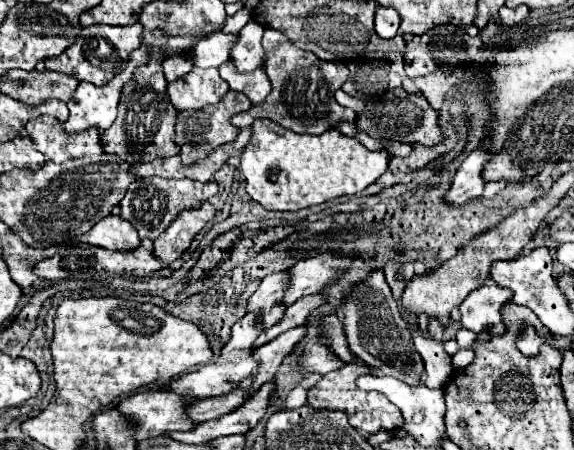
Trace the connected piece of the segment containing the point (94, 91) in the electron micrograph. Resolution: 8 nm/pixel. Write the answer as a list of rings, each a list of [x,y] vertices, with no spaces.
[[[140,47],[138,51],[132,53],[132,59],[130,59],[128,67],[118,77],[114,77],[108,85],[96,87],[92,83],[84,83],[82,81],[76,87],[76,91],[72,93],[70,101],[66,103],[68,109],[70,109],[70,119],[64,123],[64,131],[66,133],[78,133],[78,131],[86,131],[90,127],[96,127],[98,131],[106,131],[114,123],[114,119],[116,119],[116,107],[118,107],[118,99],[120,99],[120,87],[124,87],[124,83],[128,79],[132,79],[132,69],[136,69],[140,63],[146,63],[146,61],[148,61],[148,53],[146,53],[144,47]]]

